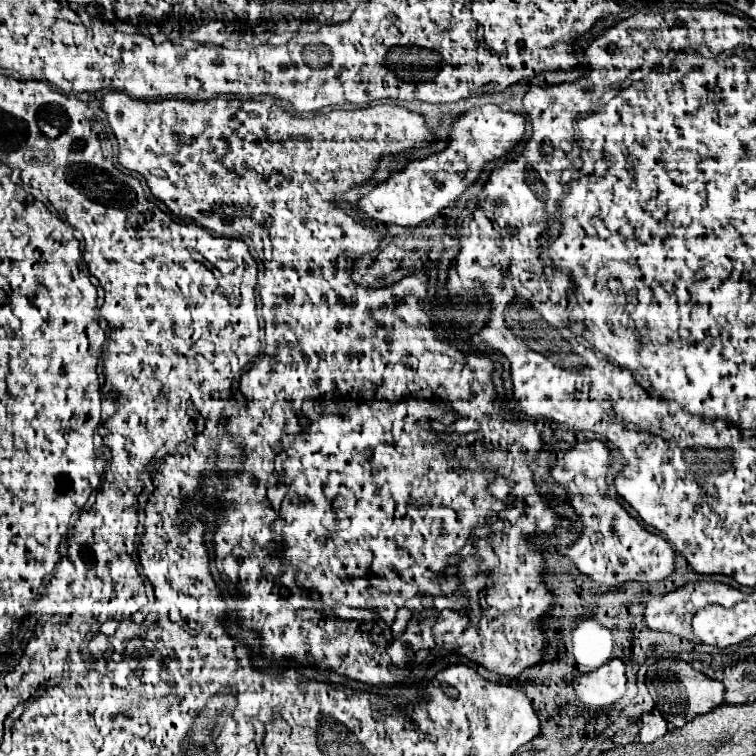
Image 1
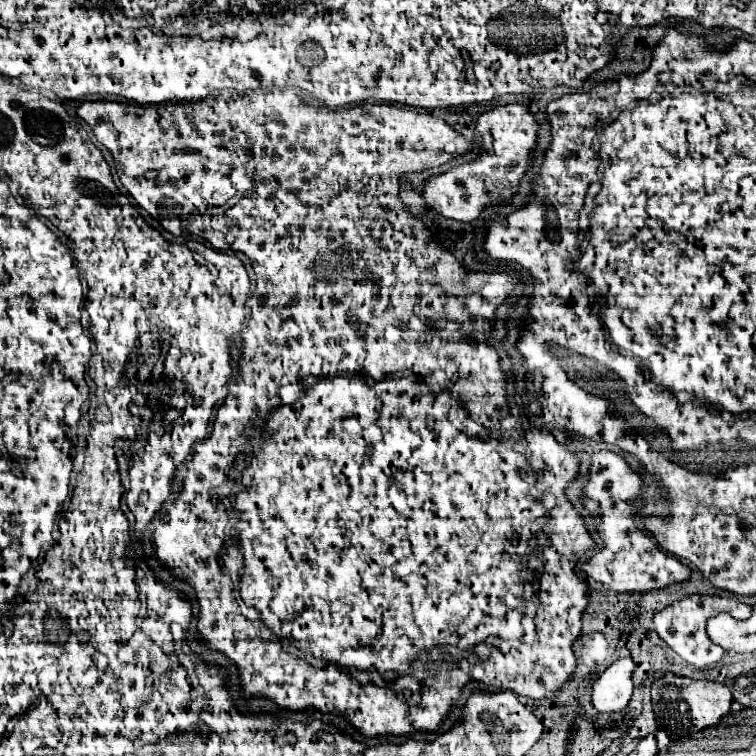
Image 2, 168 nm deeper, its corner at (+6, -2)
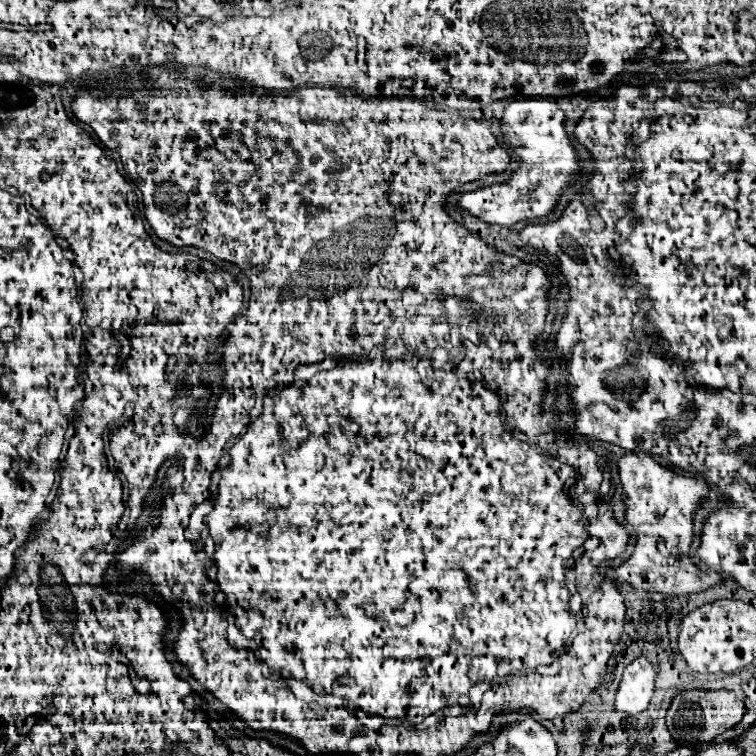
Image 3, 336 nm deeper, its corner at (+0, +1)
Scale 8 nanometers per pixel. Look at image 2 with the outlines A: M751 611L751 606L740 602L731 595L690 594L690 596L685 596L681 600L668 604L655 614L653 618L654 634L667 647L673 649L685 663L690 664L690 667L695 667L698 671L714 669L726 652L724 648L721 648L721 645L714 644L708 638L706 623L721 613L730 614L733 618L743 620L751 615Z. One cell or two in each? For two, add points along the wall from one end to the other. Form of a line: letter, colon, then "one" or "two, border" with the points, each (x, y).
A: one

